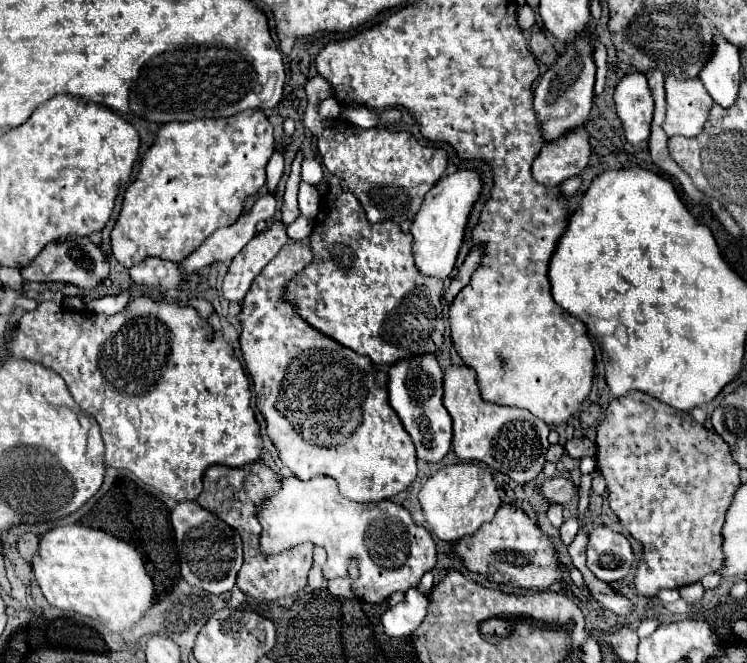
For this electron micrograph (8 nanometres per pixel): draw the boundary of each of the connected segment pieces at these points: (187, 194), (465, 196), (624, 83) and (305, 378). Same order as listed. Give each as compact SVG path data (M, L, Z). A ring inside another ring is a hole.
M244 110L230 118L170 122L160 128L156 142L144 154L138 178L124 194L120 216L112 230L112 254L124 266L132 268L144 258L158 256L170 262L182 262L214 230L238 220L244 200L258 192L266 182L266 164L274 152L272 124L260 110Z
M462 168L462 170L456 170L454 174L442 178L440 182L436 182L434 188L426 194L422 208L416 214L416 220L412 224L414 258L416 258L416 266L422 274L436 276L442 280L450 278L458 252L460 252L460 246L464 242L464 232L466 232L470 212L472 212L474 204L478 202L482 188L484 188L482 172L476 168Z
M626 74L614 90L616 112L622 120L626 140L640 144L650 136L654 98L644 74Z
M288 242L272 262L266 264L266 268L254 278L248 294L244 296L242 300L242 310L238 314L238 320L240 320L240 350L244 354L244 362L246 362L246 370L250 372L250 378L252 378L252 384L254 384L254 390L256 390L256 408L262 412L262 416L266 418L266 432L272 440L272 444L276 446L278 454L280 454L280 460L284 466L288 466L296 478L300 480L310 480L318 474L324 474L324 476L332 476L338 486L340 486L340 494L354 500L354 502L378 502L378 500L386 500L390 496L396 496L404 490L410 488L410 484L416 480L416 474L418 474L418 468L416 468L416 452L414 452L414 444L412 444L412 438L406 434L398 414L394 414L392 406L388 404L388 394L386 394L386 382L388 382L388 374L378 370L370 358L366 356L360 356L356 354L354 350L350 348L344 348L342 344L334 342L332 338L326 338L326 334L322 334L320 330L314 330L314 326L310 326L308 322L304 322L304 318L298 318L296 314L296 306L294 302L286 302L282 298L284 294L284 286L288 286L288 282L294 278L294 274L298 274L298 270L304 270L308 264L312 262L312 250L306 242Z

